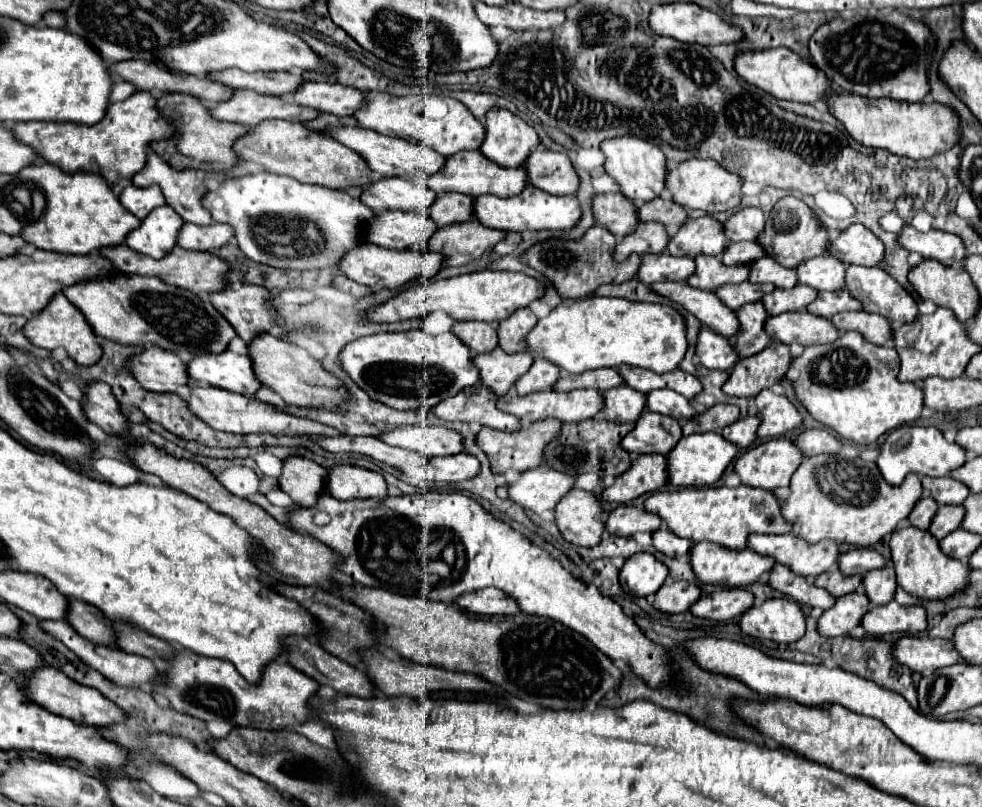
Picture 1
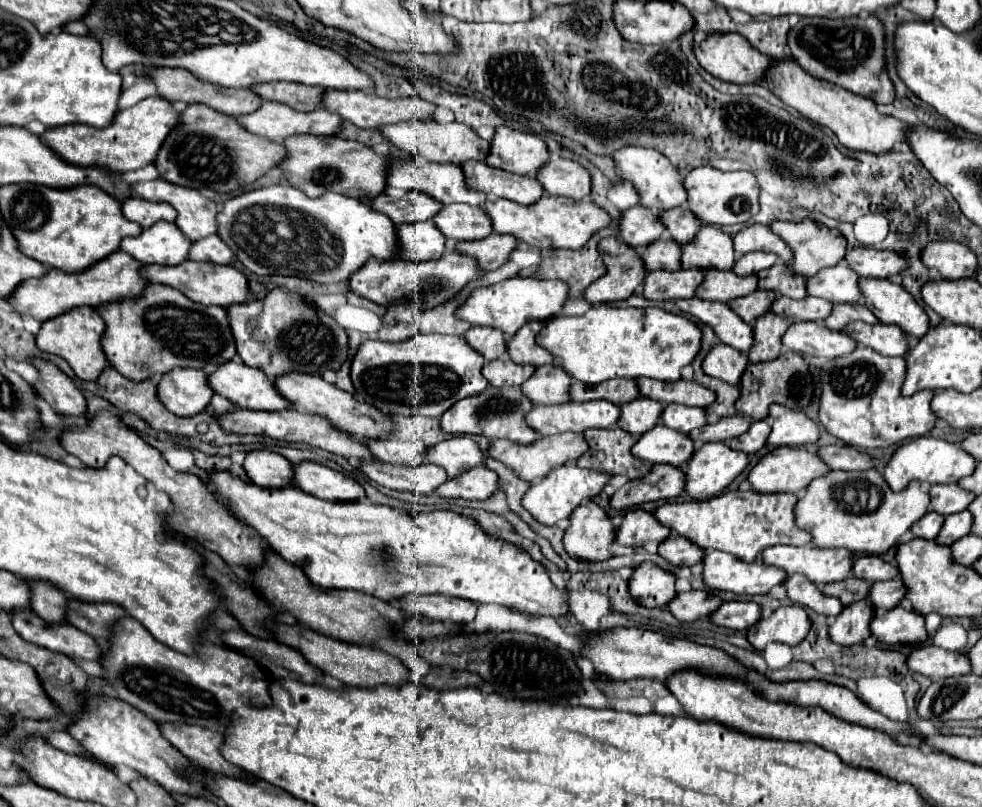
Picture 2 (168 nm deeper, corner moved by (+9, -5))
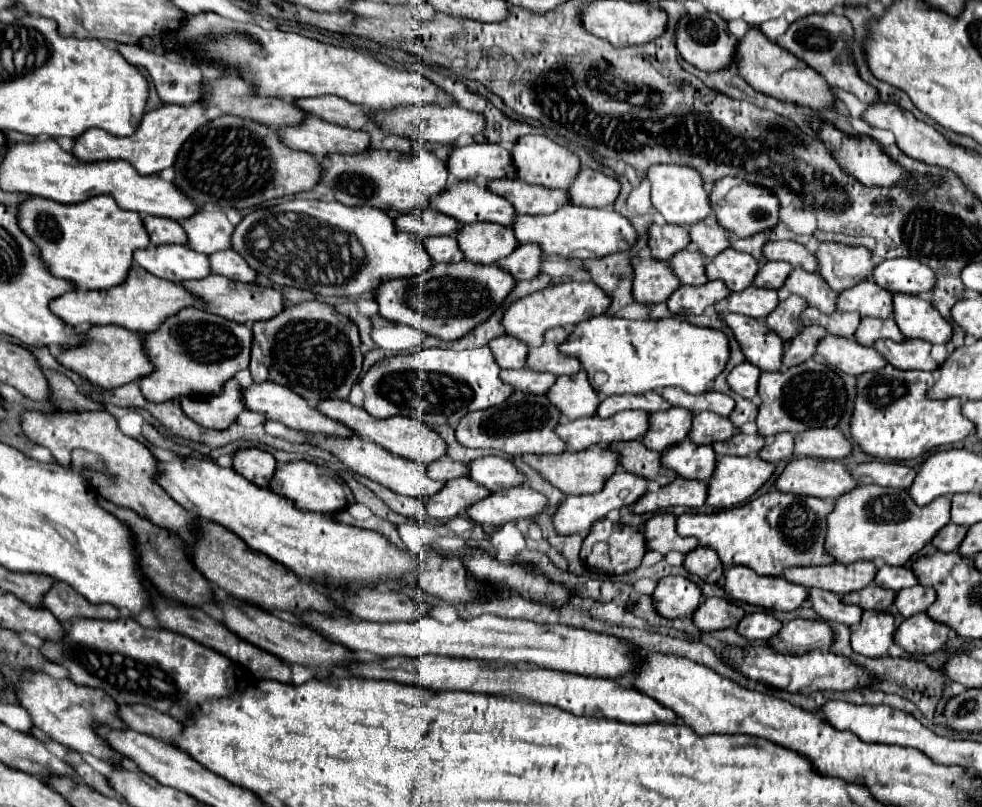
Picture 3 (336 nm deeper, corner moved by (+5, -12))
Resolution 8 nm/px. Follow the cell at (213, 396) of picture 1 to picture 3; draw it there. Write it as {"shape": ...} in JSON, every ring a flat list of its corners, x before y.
{"shape":[[304,435,306,437,306,443,312,445,312,447,320,447,328,453,332,453,334,457,338,457,348,469,352,469,354,473,358,475,364,475,388,489,392,489,394,493,400,493,400,495,412,495,412,497,420,497,420,499,426,499,430,497,432,493,436,493,444,481,432,481,428,475,426,475,426,467,412,461,412,459,404,459,404,457,398,457,398,455,392,455,388,453,386,449,378,447,376,443,372,441,366,441,362,439,360,435,350,435,350,437,324,437,324,435]]}

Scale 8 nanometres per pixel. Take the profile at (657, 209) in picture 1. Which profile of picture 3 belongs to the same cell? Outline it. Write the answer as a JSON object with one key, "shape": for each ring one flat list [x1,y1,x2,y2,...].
{"shape":[[706,217,704,221,698,221,696,225,688,227,690,241,698,247,700,253,704,253,706,259,716,257,716,253,730,247,728,243,728,231,724,231,714,217]]}

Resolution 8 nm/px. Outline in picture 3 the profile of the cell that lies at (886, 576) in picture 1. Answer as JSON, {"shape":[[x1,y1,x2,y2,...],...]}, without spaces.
{"shape":[[914,585,910,589,904,589,904,591,896,593,894,609,906,619,906,617,912,617,916,613,926,611,934,603,934,599,936,599,934,589,922,587,922,585]]}

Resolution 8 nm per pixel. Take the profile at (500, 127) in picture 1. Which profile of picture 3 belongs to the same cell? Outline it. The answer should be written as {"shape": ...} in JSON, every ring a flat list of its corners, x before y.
{"shape":[[544,135,520,137,512,149,512,163,516,165,516,175,520,181,526,181,530,185,542,185,548,189,568,189,568,185,580,171,578,157]]}

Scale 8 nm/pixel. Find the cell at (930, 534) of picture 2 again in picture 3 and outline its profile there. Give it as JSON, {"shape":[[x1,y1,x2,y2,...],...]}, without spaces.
{"shape":[[948,523,944,529,940,529,940,533,936,533,936,537,932,539,932,545,940,551,956,551,964,535,966,535,966,527]]}

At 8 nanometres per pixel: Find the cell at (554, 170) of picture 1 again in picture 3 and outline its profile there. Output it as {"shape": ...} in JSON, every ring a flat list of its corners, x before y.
{"shape":[[588,167,580,169,580,177,568,187,570,203,578,207,612,207,620,191,620,183,614,177,604,175]]}

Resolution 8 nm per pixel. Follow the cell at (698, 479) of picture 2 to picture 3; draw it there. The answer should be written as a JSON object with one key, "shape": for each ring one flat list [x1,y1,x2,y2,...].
{"shape":[[718,457,716,469,712,473,712,479,708,481,708,497,706,505,714,509,728,509,736,507,744,501,748,501,772,475,774,465,768,461,762,461,758,457]]}

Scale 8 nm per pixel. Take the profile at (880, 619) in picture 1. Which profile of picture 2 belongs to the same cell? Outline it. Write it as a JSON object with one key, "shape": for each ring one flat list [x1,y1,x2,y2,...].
{"shape":[[896,606,886,616,876,616,872,620,872,634,884,644,922,644,928,640,924,616,918,612,908,612,902,606]]}

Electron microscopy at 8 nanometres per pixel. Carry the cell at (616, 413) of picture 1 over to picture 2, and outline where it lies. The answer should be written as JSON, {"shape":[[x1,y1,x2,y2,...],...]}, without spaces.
{"shape":[[642,396,636,402,628,402,622,406,622,416,618,426,634,436,642,436,660,422,662,412,664,412,664,404]]}

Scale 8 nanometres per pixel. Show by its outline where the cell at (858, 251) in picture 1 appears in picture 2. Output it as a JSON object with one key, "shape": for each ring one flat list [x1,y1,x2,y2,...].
{"shape":[[850,248,846,252,848,266,860,278,890,278,908,268,908,260,892,250,874,250,874,248]]}

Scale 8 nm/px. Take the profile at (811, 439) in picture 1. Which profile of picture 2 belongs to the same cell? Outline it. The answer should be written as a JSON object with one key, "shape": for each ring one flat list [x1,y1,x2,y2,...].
{"shape":[[824,446,818,450,820,458,832,468,832,470,850,470,850,472,864,472,870,468,876,468,872,458,864,452,858,452,850,446]]}

